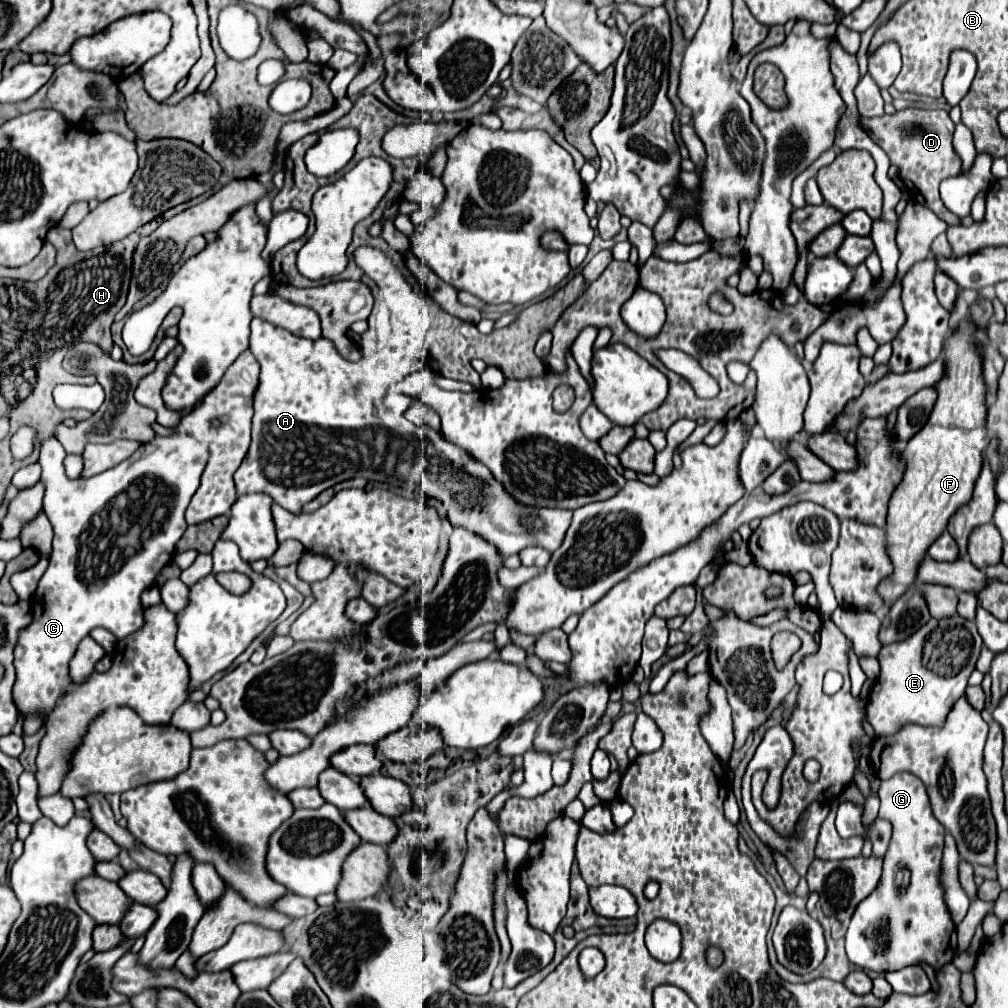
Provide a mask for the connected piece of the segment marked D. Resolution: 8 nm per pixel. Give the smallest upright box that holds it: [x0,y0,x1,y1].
[862,109,960,225]

